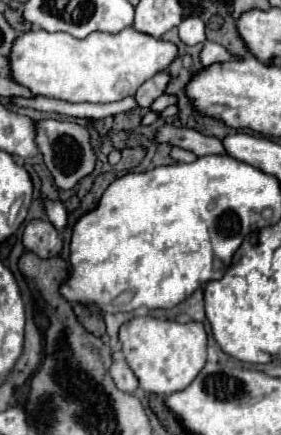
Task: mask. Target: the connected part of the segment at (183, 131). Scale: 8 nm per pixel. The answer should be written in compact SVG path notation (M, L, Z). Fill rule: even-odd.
M165 124L157 132L157 140L159 142L169 142L169 144L185 148L185 150L191 150L197 156L211 156L211 154L221 154L223 156L223 154L227 154L221 140L205 136L205 134L201 134L197 130L191 130L191 128L175 128L175 126Z

